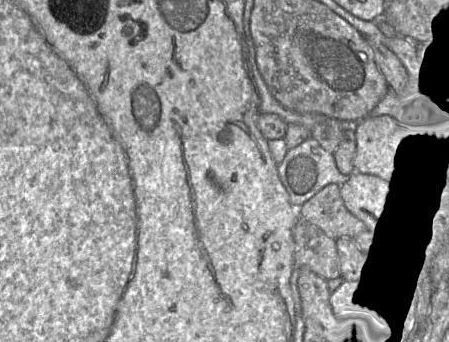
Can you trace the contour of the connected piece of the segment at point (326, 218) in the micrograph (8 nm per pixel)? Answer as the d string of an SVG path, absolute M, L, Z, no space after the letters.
M328 184L307 200L298 209L301 218L321 229L328 237L338 239L340 237L355 238L360 232L369 226L350 213L344 205L338 184Z

